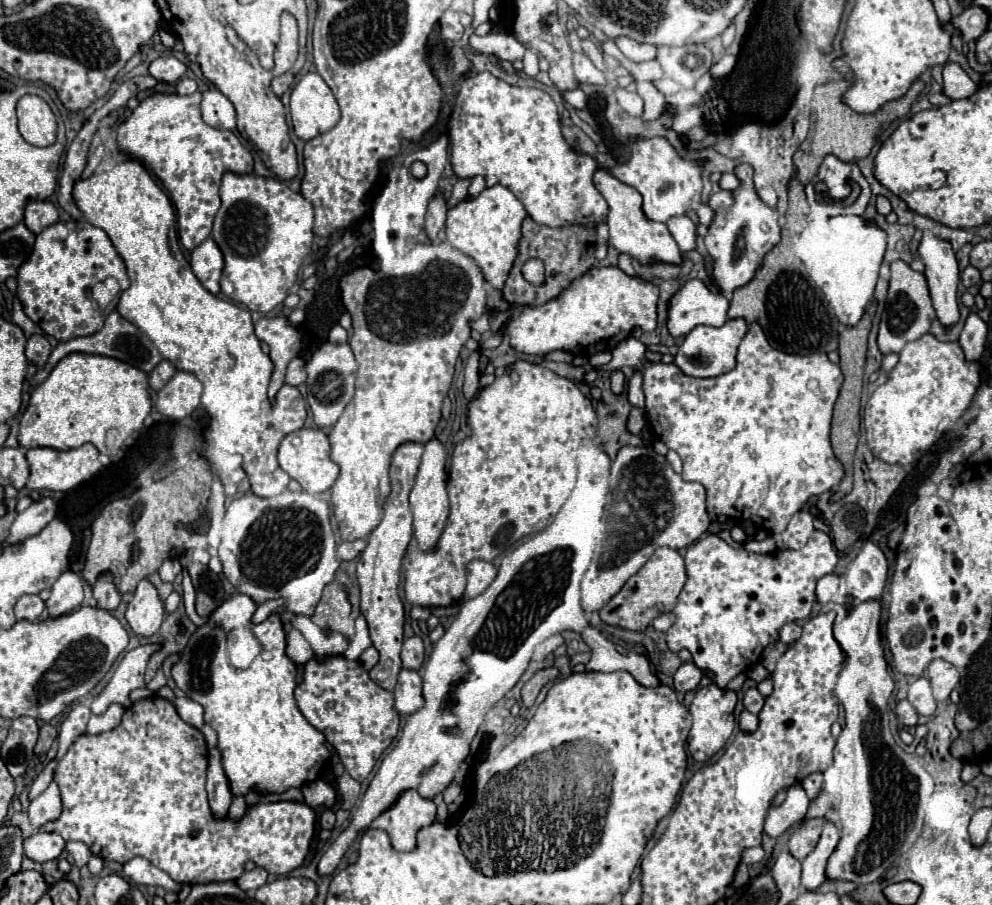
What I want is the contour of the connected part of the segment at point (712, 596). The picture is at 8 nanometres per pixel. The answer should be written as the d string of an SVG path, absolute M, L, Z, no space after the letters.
M814 531L808 543L798 551L784 549L768 555L750 553L742 547L734 549L724 539L720 539L718 534L708 534L704 539L698 539L684 553L688 581L680 591L680 599L674 607L676 623L666 631L670 651L678 653L680 649L688 649L692 653L694 663L702 671L714 673L714 683L724 689L726 683L744 669L748 670L748 667L752 668L760 663L758 661L764 647L778 641L778 631L784 623L794 623L810 615L812 603L816 601L814 597L816 581L822 575L832 573L838 560L839 556L836 555L832 539L822 531Z

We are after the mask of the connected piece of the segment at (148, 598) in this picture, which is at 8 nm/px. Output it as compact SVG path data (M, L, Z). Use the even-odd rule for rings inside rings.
M142 579L126 609L126 621L136 635L152 637L164 619L164 605L152 583Z

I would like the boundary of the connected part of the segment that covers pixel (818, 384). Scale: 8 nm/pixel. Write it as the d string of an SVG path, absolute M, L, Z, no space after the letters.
M758 323L748 327L738 347L736 367L714 379L688 377L674 363L650 365L644 361L644 353L644 343L628 337L614 349L612 361L602 369L612 372L623 367L642 367L648 423L656 437L682 457L682 479L698 481L706 487L708 513L748 519L766 533L776 535L786 529L790 517L798 513L810 497L826 493L840 483L844 469L830 447L830 419L842 387L842 373L836 363L828 361L826 353L788 355L776 351L768 345Z

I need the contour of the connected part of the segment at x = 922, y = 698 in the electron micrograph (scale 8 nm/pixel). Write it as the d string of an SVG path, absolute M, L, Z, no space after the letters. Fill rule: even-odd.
M918 677L908 689L908 701L914 705L918 715L932 715L936 711L936 701L932 697L932 687L926 677Z

